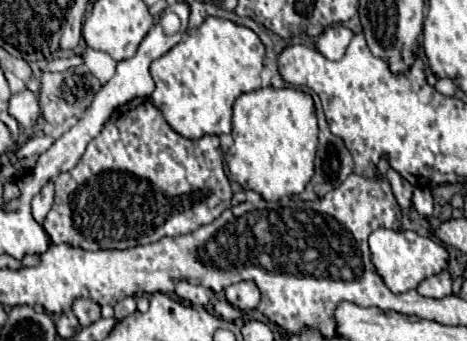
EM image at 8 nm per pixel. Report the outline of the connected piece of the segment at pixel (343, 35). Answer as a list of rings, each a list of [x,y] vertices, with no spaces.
[[[342,24],[330,26],[328,30],[324,30],[318,38],[316,48],[328,58],[328,60],[340,60],[344,56],[346,46],[350,44],[354,32]]]

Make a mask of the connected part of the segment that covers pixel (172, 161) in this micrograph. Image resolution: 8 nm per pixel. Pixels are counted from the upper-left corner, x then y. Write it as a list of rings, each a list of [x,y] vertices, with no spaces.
[[[134,98],[130,104],[124,104],[120,108],[114,110],[114,114],[108,118],[108,122],[104,124],[102,132],[88,144],[84,156],[80,158],[80,162],[72,168],[72,172],[64,172],[54,180],[54,204],[52,210],[48,212],[46,220],[44,220],[44,230],[50,236],[52,244],[70,244],[74,248],[82,248],[82,250],[100,250],[100,248],[132,248],[138,244],[152,244],[158,242],[166,236],[182,236],[182,234],[190,234],[194,230],[198,230],[204,224],[214,222],[224,210],[228,210],[232,206],[232,188],[230,182],[224,174],[224,154],[220,150],[218,144],[218,136],[204,136],[200,140],[188,140],[184,136],[180,136],[178,132],[174,132],[170,128],[170,124],[164,120],[162,112],[152,104],[150,98]]]

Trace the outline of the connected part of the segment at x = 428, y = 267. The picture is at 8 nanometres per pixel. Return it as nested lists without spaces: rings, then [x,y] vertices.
[[[378,228],[376,232],[370,234],[368,242],[370,242],[370,252],[372,252],[372,262],[378,270],[378,274],[382,276],[386,286],[396,294],[414,290],[414,288],[418,288],[418,284],[422,280],[436,276],[450,268],[448,252],[444,250],[444,246],[434,242],[432,238],[420,236],[416,232],[408,232],[408,230],[394,232],[388,228]]]

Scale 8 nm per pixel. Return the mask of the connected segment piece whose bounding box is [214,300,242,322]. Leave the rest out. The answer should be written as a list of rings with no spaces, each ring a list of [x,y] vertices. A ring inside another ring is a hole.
[[[226,300],[216,302],[216,304],[214,304],[214,310],[216,310],[224,320],[230,320],[230,322],[232,322],[232,320],[238,320],[238,318],[242,316],[242,312],[240,312],[238,308],[232,308]]]

